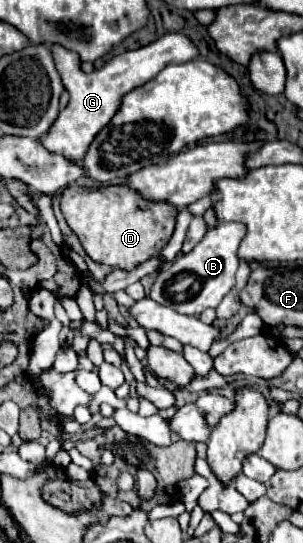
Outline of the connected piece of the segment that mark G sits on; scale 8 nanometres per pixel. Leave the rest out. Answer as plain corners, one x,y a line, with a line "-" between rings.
165,34
149,46
143,46
143,48
131,50
131,52
123,52
123,54
115,56
113,60
109,60
103,68
99,68
91,74
85,74
81,70
81,60
79,60
77,52
61,48
59,44
53,44
51,52
53,52
55,68
61,76
61,82
71,98
69,98
69,104
59,112
57,120
53,122
53,128
49,128
49,132
45,136
41,136
39,142
43,144
45,150
57,152
57,154
65,156
67,160
81,160
85,156
89,144
93,142
97,132
109,124
113,114
119,110
121,98
127,92
153,80
165,66
175,64
175,62
189,62
199,56
195,44
183,34

